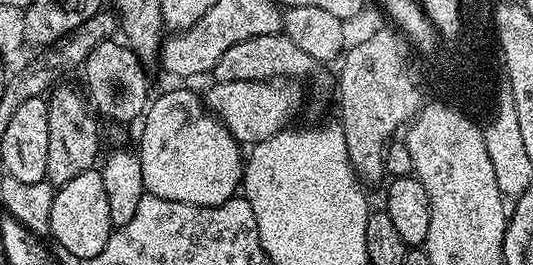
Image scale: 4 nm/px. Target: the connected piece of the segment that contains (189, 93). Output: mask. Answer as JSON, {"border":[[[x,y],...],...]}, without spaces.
{"border":[[[168,90],[165,94],[160,94],[151,99],[150,105],[143,115],[142,123],[144,122],[144,131],[140,134],[140,146],[138,145],[138,153],[140,163],[142,164],[142,180],[144,181],[145,191],[154,196],[158,196],[162,200],[174,200],[182,204],[194,204],[195,206],[221,206],[226,200],[237,197],[238,191],[241,189],[244,181],[244,164],[246,161],[245,155],[242,153],[241,143],[236,141],[234,135],[223,126],[206,109],[205,103],[192,90]]]}

